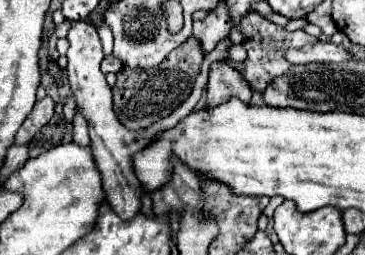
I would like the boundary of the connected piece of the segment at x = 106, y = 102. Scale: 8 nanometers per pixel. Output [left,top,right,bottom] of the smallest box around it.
[66,21,232,221]

